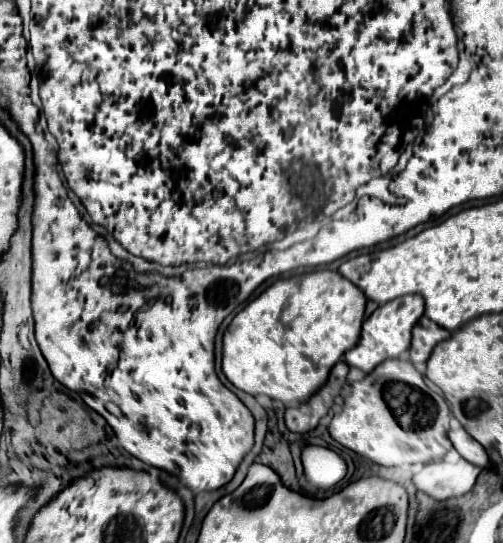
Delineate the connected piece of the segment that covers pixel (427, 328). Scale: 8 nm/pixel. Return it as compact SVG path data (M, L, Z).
M422 316L422 318L416 322L414 330L412 330L410 362L412 362L414 366L424 364L424 362L428 360L432 348L434 348L438 342L446 340L446 338L450 338L450 332L448 332L446 328L434 324L430 318Z

